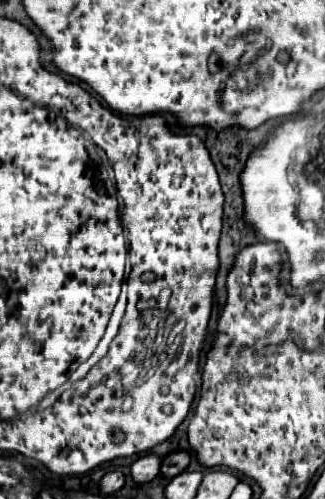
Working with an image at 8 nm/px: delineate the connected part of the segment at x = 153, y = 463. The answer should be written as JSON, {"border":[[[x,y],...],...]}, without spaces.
{"border":[[[145,455],[141,459],[137,459],[131,465],[131,477],[135,483],[147,483],[151,481],[157,473],[159,473],[159,465],[161,465],[161,457],[157,455]]]}

